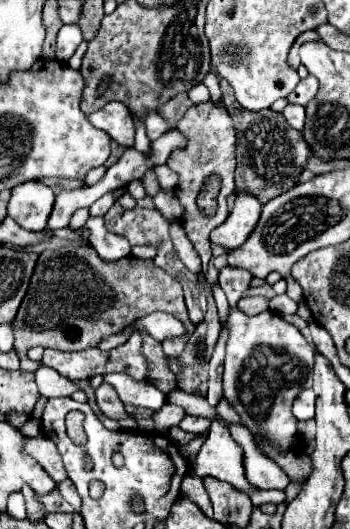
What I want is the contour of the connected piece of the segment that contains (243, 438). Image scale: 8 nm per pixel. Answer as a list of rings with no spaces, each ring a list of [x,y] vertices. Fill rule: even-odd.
[[[233,424],[229,430],[233,440],[243,448],[243,466],[247,480],[263,490],[285,490],[285,486],[289,484],[287,474],[257,448],[253,434],[239,424]]]

